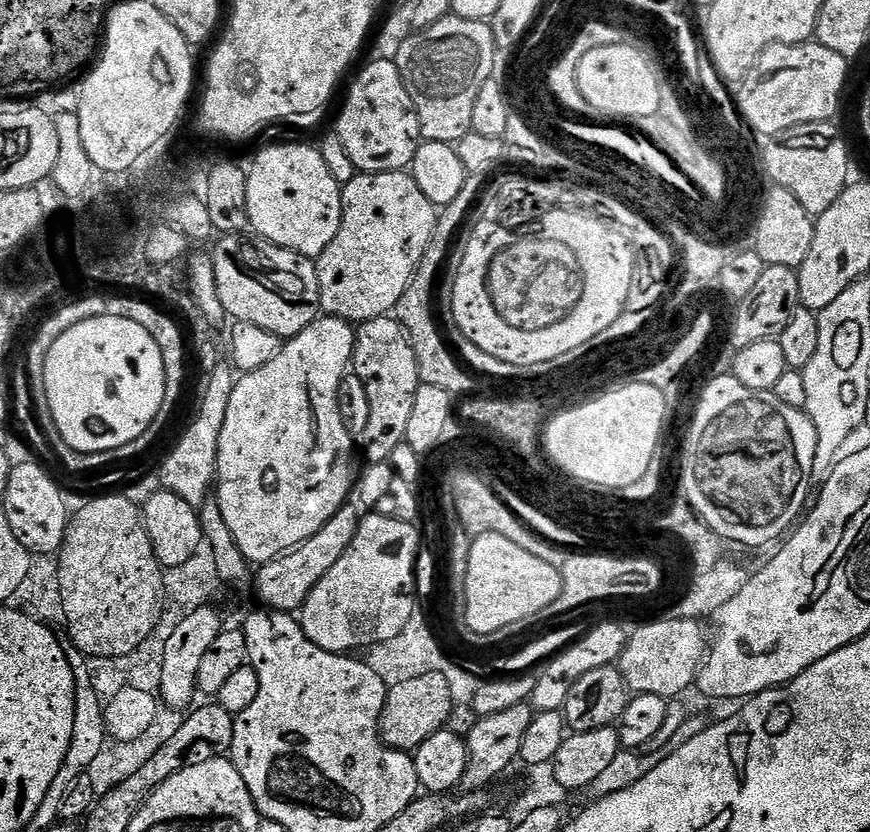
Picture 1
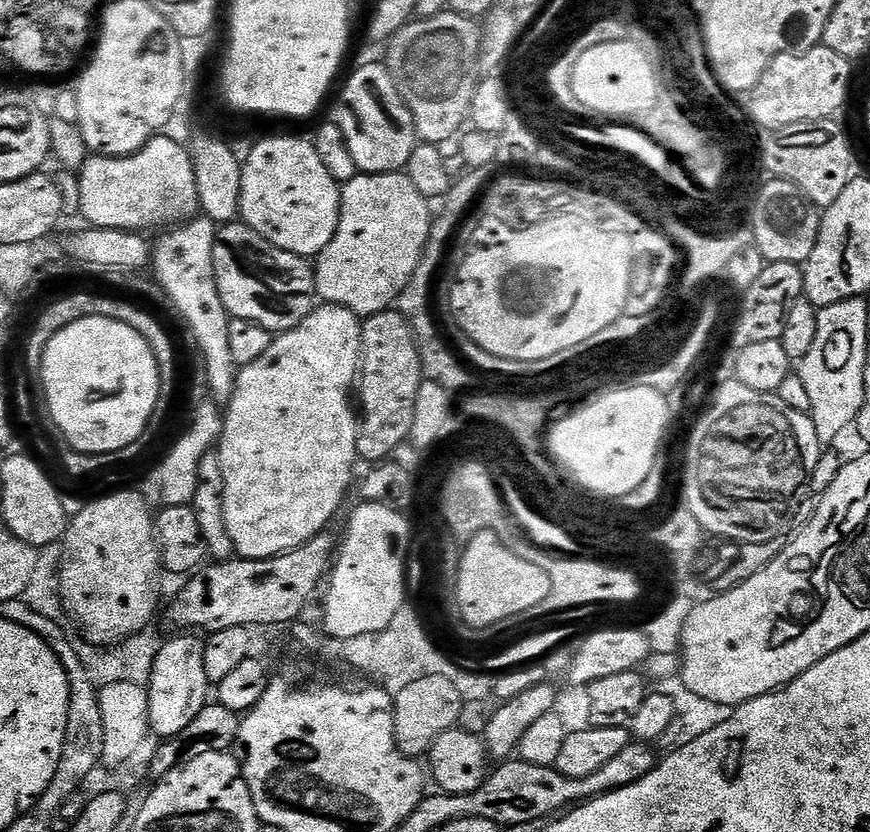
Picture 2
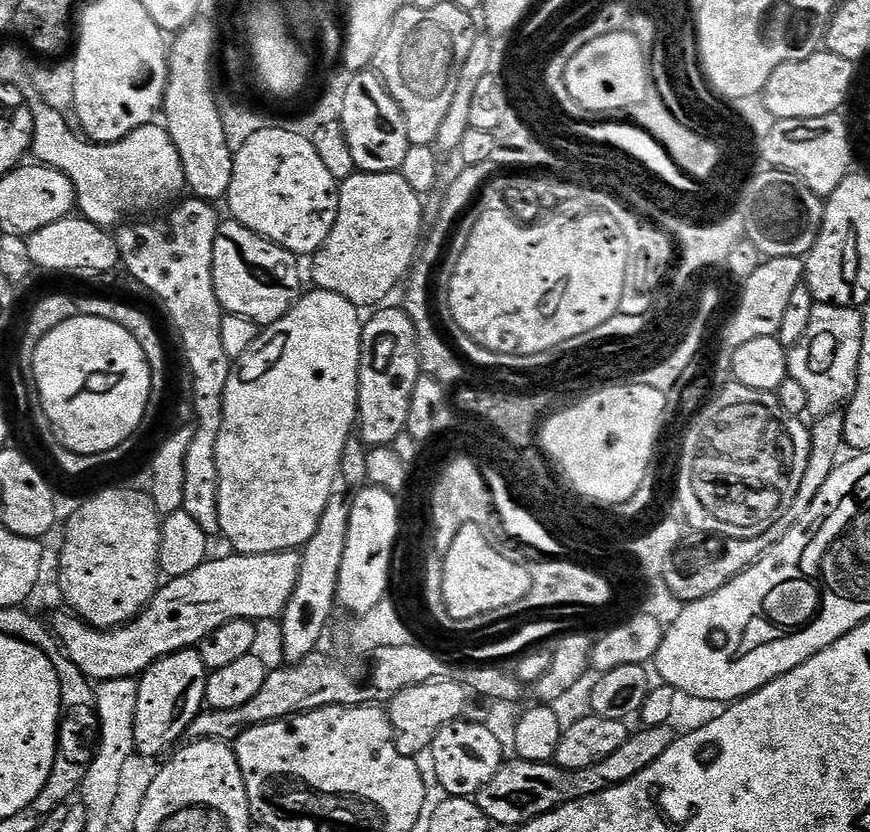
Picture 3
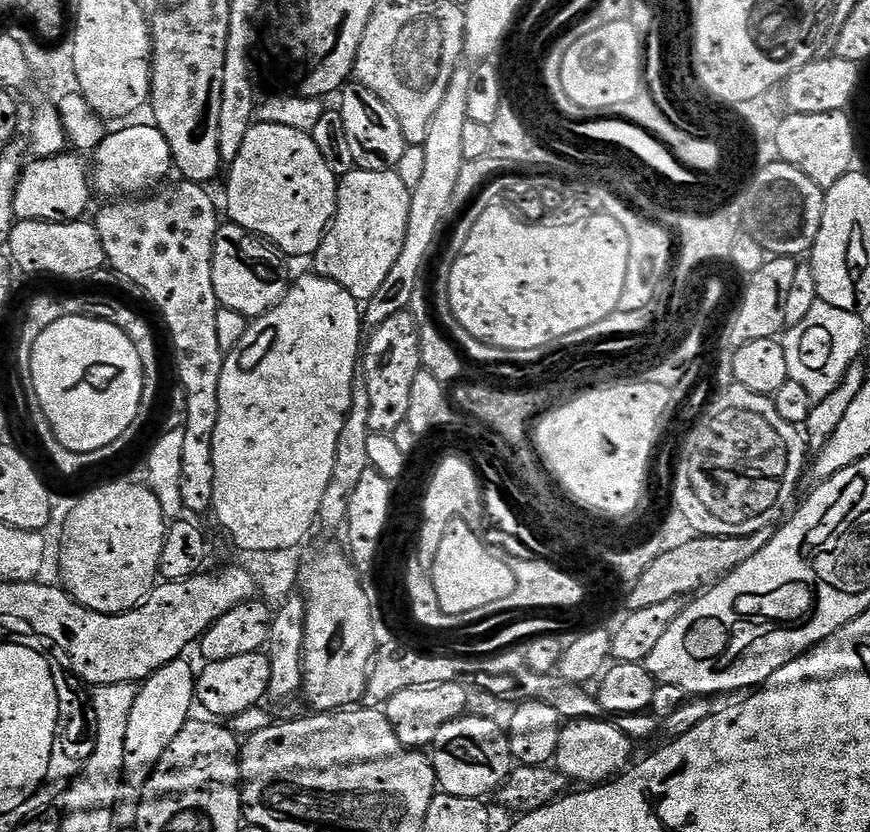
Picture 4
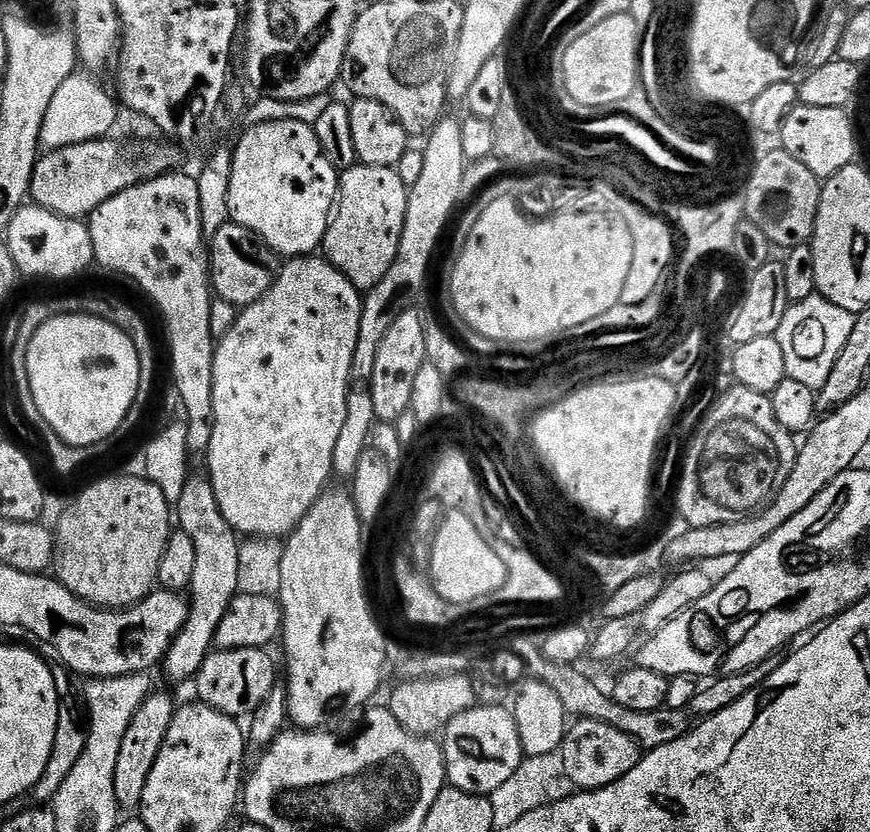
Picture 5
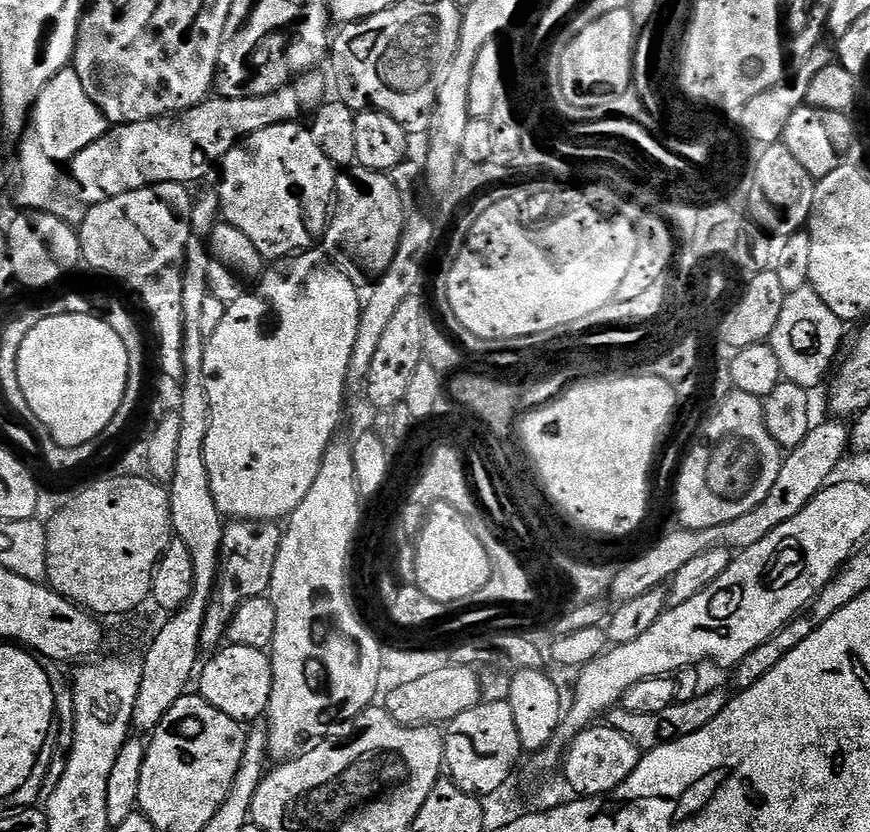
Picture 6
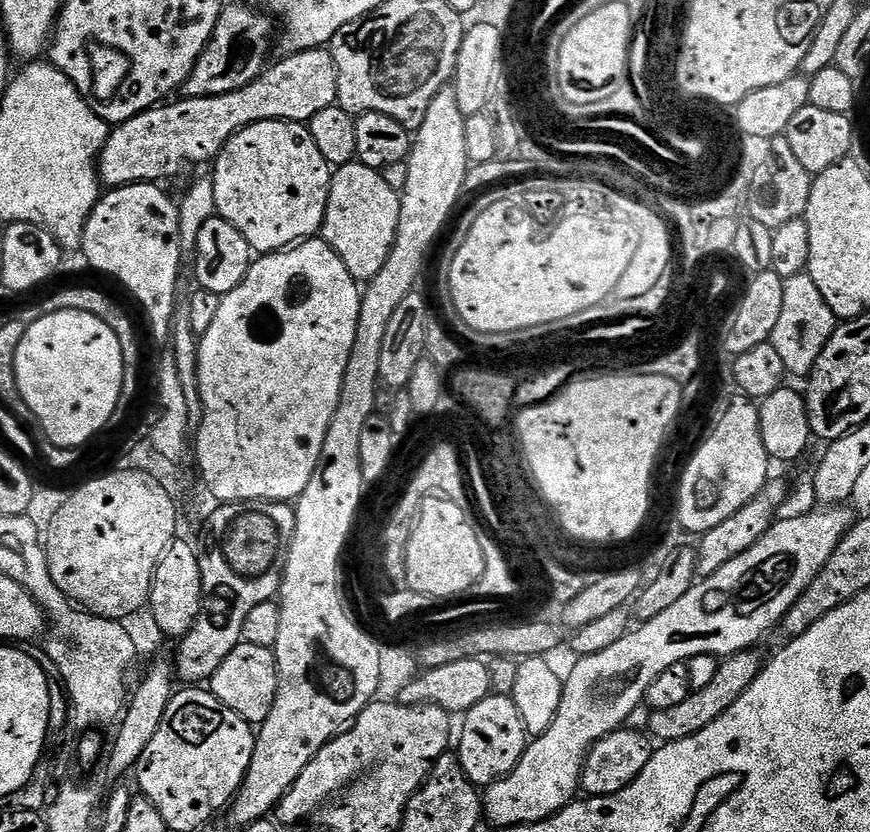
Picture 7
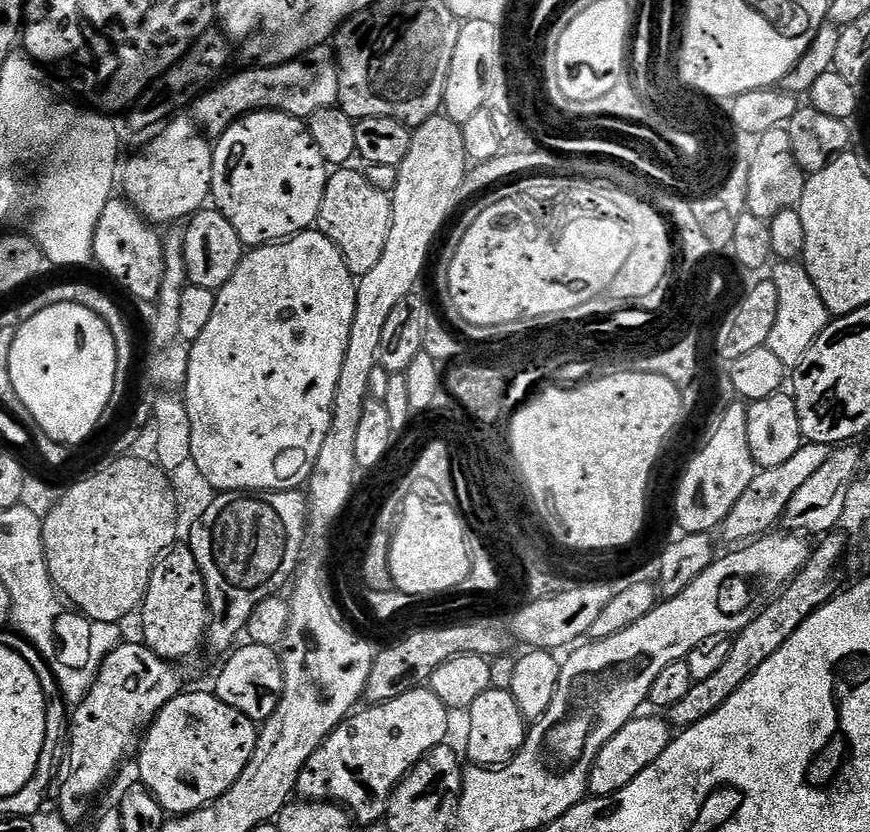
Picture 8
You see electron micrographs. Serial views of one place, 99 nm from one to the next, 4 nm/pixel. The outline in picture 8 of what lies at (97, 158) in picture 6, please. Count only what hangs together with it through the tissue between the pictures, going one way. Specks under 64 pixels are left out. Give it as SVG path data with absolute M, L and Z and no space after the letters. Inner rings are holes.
M328 46L311 48L285 64L248 66L245 72L230 76L202 93L190 108L197 125L212 138L218 138L235 120L257 110L307 118L318 110L337 107L340 98L340 66L335 51Z

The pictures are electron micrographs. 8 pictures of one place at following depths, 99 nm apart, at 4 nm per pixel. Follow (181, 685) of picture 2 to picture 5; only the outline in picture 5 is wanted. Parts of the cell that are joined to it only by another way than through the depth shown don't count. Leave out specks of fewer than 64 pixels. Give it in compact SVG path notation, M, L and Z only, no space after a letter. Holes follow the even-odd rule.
M153 691L147 696L130 726L126 726L126 738L122 738L122 750L118 750L118 767L114 769L114 798L121 809L139 809L142 802L142 790L146 790L146 778L150 778L150 770L154 770L154 762L162 750L162 742L166 738L166 730L170 730L172 715L177 705L166 693Z

